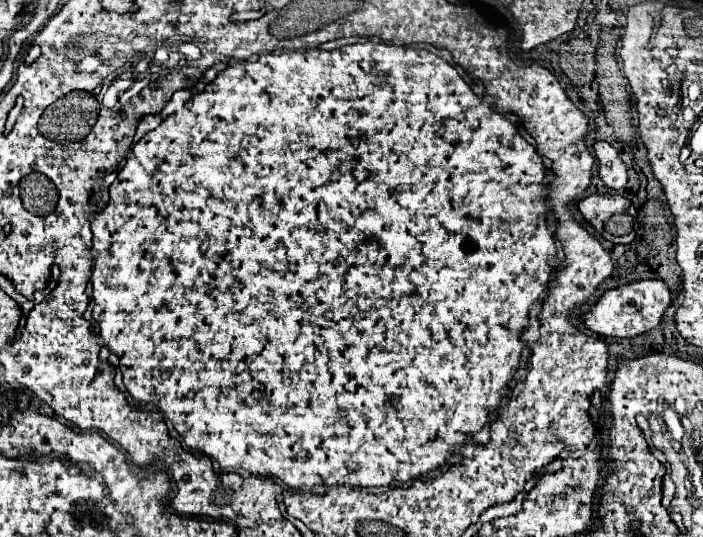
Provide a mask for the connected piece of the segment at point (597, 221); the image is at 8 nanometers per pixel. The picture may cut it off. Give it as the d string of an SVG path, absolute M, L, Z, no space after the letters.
M592 194L592 196L586 196L578 202L578 210L584 216L584 220L588 224L592 224L596 228L596 232L600 232L606 240L610 240L614 244L630 244L634 240L634 234L612 236L604 230L604 220L614 216L614 214L630 214L630 216L636 218L636 214L638 214L636 208L624 196L618 196L618 194Z

